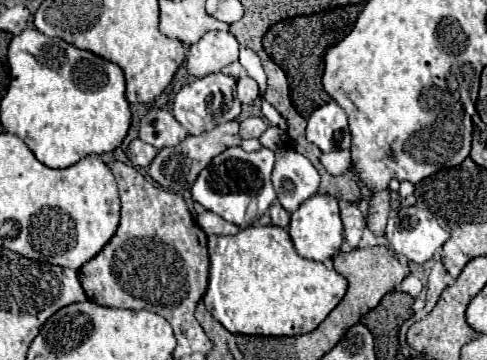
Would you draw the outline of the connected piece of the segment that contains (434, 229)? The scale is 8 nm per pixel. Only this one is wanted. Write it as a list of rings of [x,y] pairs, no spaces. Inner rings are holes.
[[[400,208],[390,214],[386,226],[388,248],[408,260],[422,264],[450,238],[450,234],[436,222],[428,208]]]

